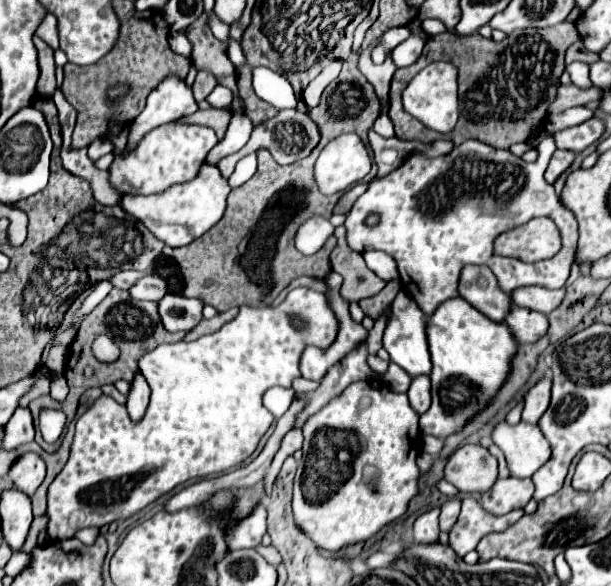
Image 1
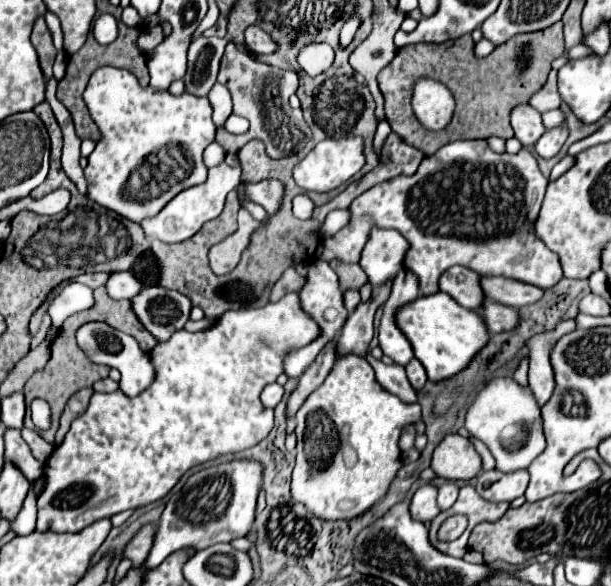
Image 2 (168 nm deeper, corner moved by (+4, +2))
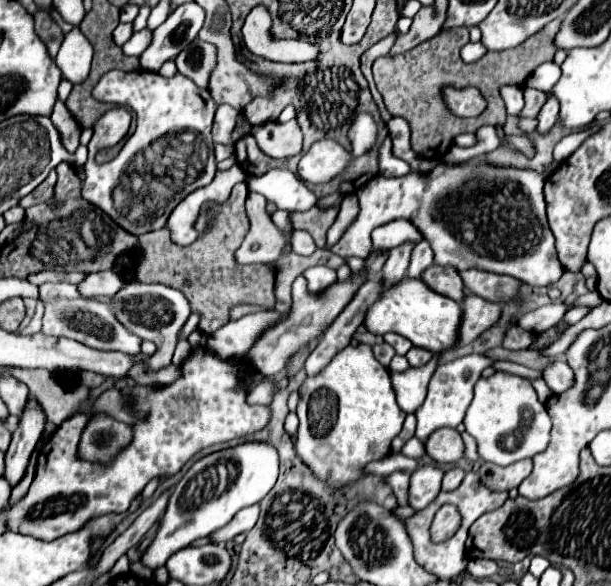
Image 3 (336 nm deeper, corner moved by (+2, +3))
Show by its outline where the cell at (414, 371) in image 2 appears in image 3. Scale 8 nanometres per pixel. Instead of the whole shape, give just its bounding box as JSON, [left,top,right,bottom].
[405,347,431,367]

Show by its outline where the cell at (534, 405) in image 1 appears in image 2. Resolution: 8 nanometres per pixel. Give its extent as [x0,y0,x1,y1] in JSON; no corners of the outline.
[527,322,569,406]

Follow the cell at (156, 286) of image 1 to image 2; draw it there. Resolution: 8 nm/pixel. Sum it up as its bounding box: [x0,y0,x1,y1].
[107,272,143,300]

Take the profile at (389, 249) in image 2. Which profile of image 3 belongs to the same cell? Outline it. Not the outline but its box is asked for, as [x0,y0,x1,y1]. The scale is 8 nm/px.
[373,219,421,251]

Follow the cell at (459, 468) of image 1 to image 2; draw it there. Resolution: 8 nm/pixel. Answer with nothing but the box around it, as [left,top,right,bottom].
[431,434,481,482]

